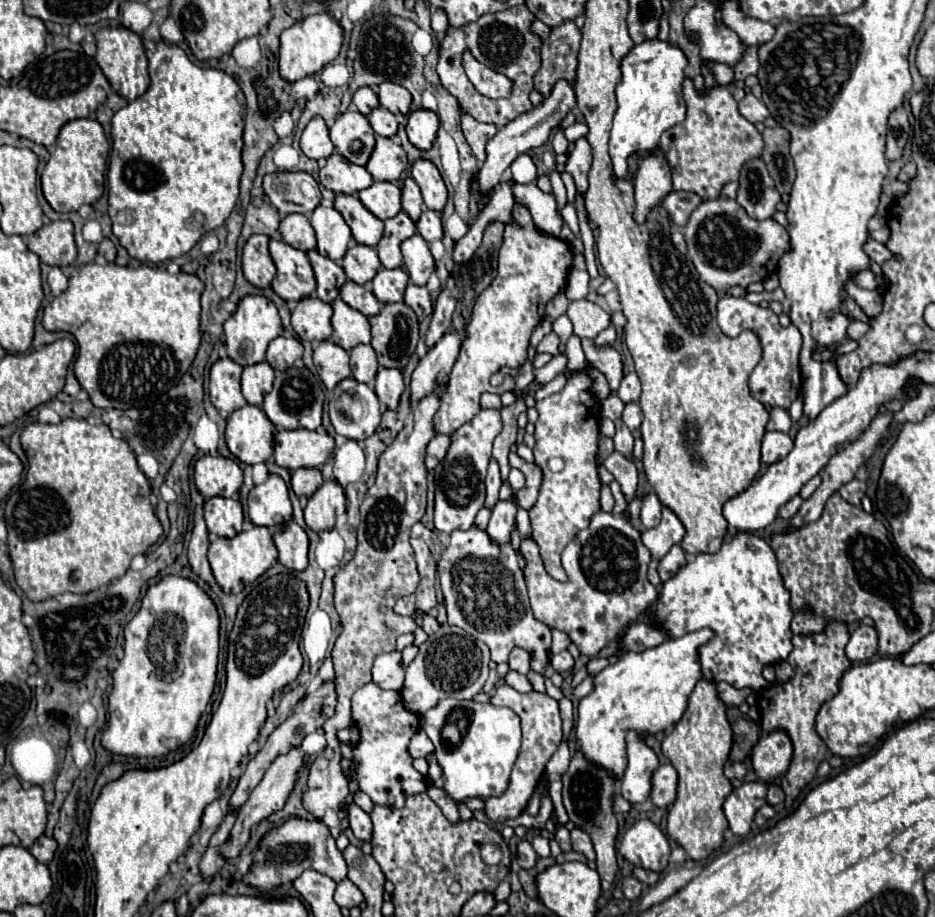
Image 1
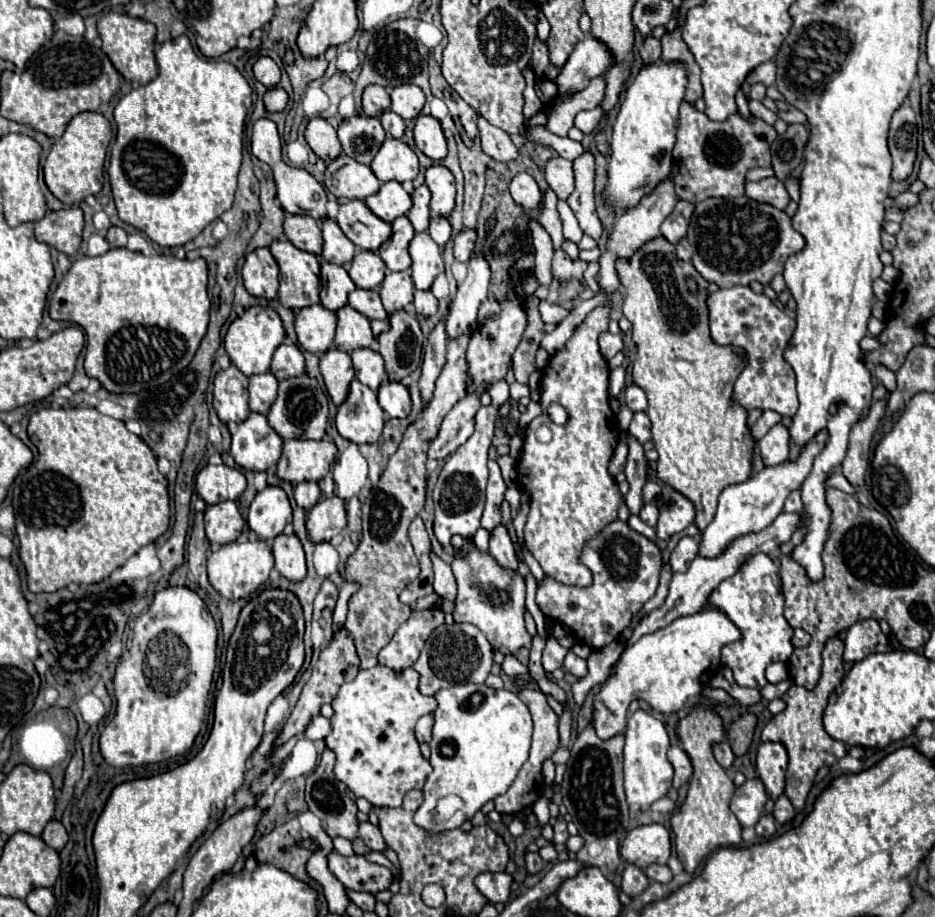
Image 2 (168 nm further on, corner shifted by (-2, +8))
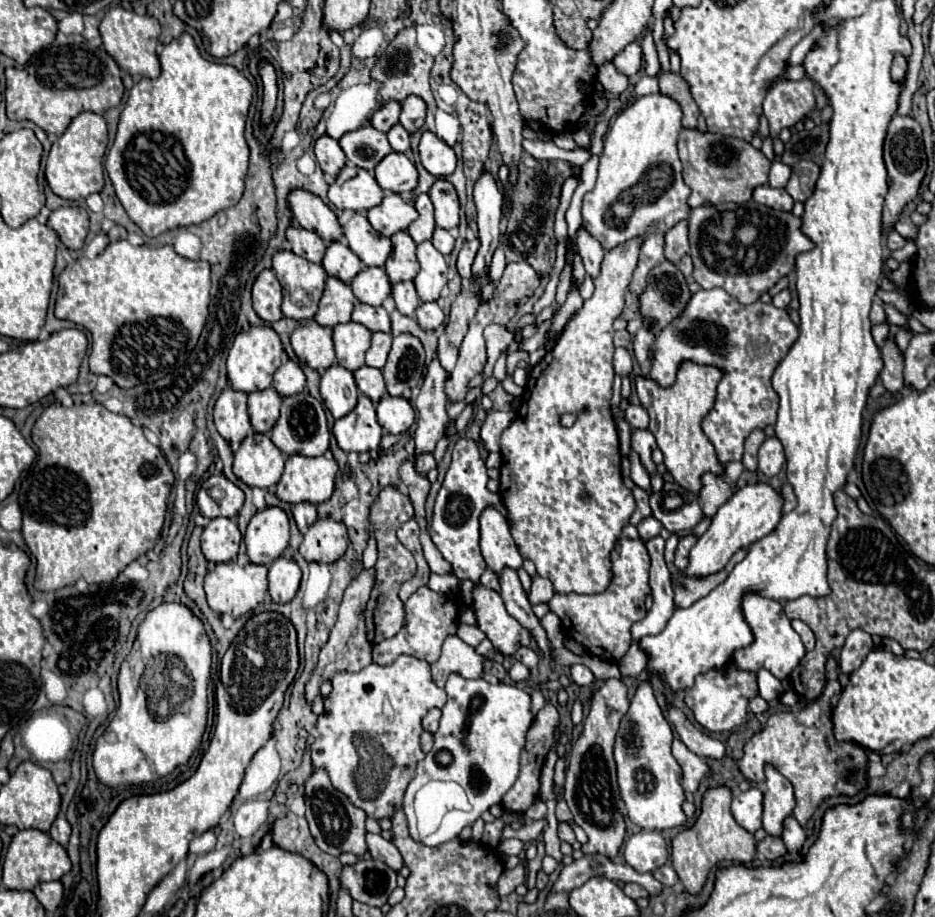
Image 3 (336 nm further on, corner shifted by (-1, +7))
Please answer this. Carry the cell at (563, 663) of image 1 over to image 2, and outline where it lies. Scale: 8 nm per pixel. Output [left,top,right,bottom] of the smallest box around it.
[563,650,587,678]

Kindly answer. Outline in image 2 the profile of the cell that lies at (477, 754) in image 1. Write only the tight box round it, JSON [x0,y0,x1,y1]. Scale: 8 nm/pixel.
[415,684,533,834]

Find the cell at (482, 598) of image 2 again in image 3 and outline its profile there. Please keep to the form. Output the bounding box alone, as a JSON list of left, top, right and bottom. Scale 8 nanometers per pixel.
[472,583,530,655]

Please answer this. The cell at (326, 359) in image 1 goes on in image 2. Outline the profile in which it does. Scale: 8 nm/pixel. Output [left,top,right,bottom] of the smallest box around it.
[319,348,355,406]

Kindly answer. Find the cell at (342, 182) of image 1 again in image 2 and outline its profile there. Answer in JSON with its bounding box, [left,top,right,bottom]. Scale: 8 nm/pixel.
[323,154,381,200]

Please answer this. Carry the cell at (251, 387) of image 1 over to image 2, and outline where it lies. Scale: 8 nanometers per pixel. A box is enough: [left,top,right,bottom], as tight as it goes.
[249,372,277,414]

